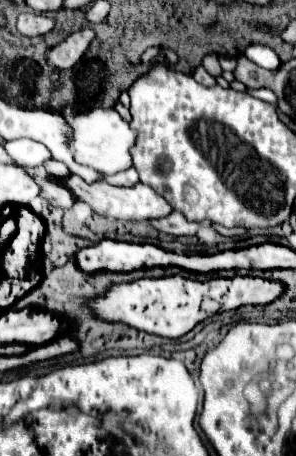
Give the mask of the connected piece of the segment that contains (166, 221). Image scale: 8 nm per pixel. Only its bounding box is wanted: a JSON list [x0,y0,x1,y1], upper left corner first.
[149,210,203,236]

